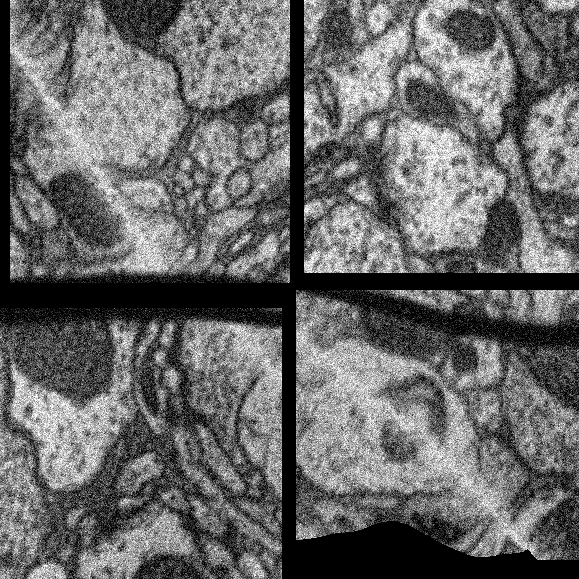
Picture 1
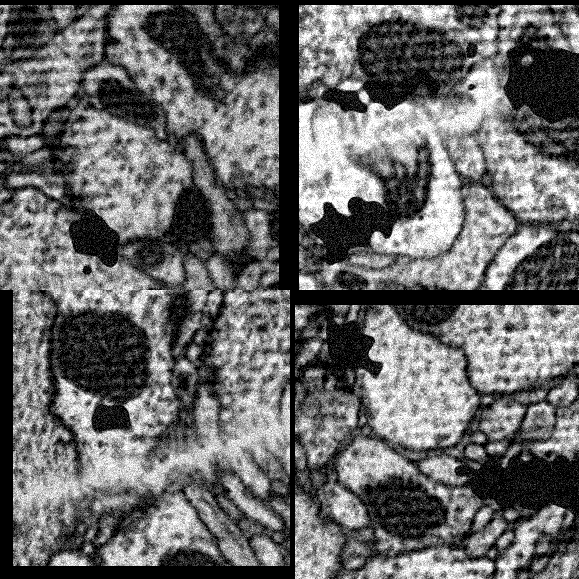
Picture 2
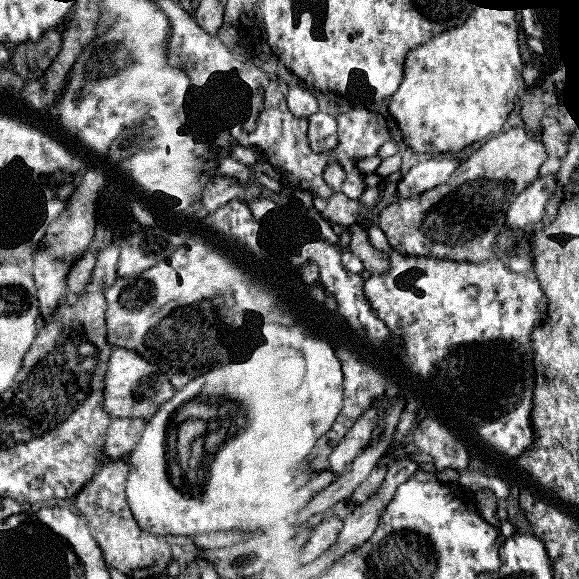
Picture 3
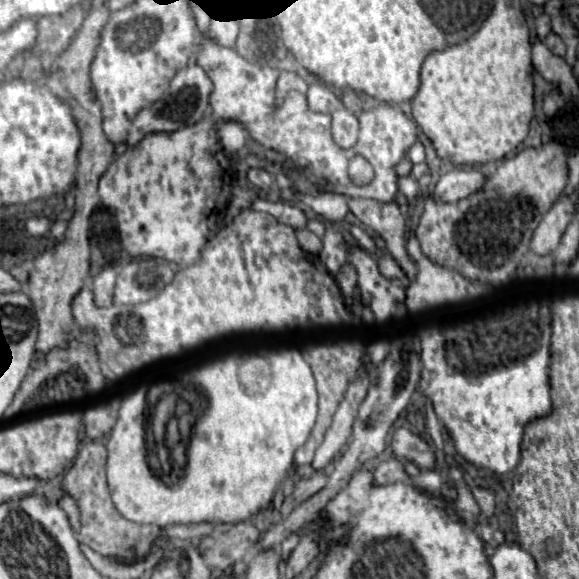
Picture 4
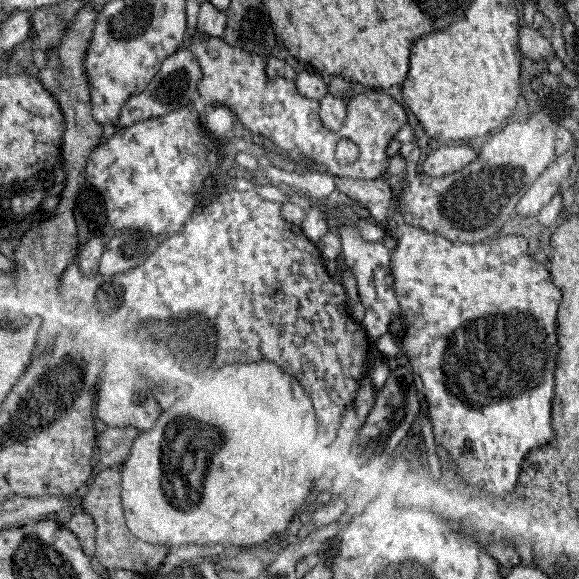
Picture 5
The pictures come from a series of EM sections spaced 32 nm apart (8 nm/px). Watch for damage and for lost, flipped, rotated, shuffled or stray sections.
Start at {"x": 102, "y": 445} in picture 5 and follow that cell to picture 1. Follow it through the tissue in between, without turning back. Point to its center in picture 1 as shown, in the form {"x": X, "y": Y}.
{"x": 485, "y": 406}

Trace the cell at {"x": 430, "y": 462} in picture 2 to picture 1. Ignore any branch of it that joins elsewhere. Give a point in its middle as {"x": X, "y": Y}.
{"x": 149, "y": 194}

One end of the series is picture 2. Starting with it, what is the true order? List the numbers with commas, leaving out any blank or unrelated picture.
2, 3, 1, 4, 5

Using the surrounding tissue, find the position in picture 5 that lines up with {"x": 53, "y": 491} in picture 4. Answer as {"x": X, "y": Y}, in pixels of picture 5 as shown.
{"x": 67, "y": 513}

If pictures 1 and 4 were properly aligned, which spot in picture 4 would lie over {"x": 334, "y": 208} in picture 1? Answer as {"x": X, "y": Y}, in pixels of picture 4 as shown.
{"x": 271, "y": 215}

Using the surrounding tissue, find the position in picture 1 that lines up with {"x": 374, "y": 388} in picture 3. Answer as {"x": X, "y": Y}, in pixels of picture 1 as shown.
{"x": 207, "y": 422}

